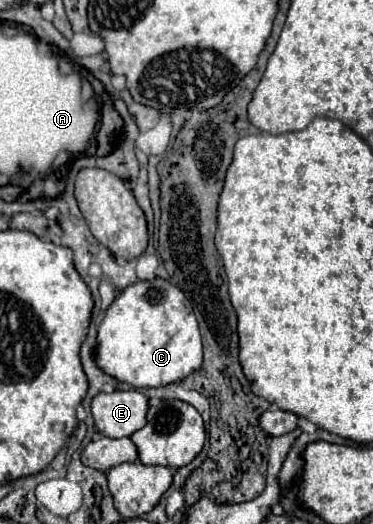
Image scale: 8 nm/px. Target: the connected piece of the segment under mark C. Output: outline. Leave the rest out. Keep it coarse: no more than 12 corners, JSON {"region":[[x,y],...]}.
{"region":[[137,280],[97,328],[97,366],[133,388],[201,366],[197,318]]}

